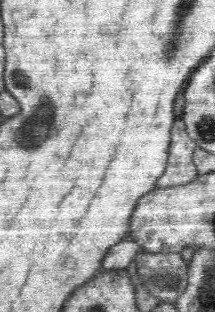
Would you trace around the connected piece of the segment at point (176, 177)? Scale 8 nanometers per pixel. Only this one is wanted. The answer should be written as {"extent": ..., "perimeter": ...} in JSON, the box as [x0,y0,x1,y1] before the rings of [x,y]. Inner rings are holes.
{"extent":[156,120,198,187],"perimeter":[[[175,120],[170,132],[170,147],[165,172],[156,181],[157,187],[187,185],[195,181],[198,170],[193,155],[198,147],[189,136],[182,120]]]}

